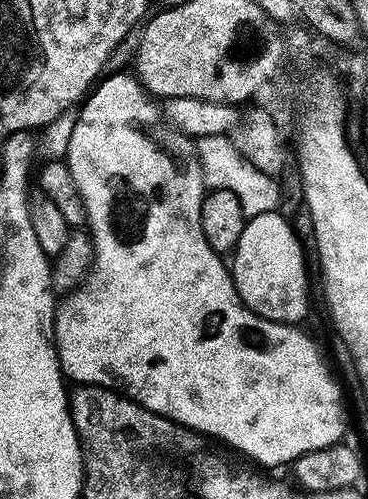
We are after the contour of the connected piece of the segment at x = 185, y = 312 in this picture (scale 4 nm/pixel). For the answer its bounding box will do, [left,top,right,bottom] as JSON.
[53,73,345,467]

